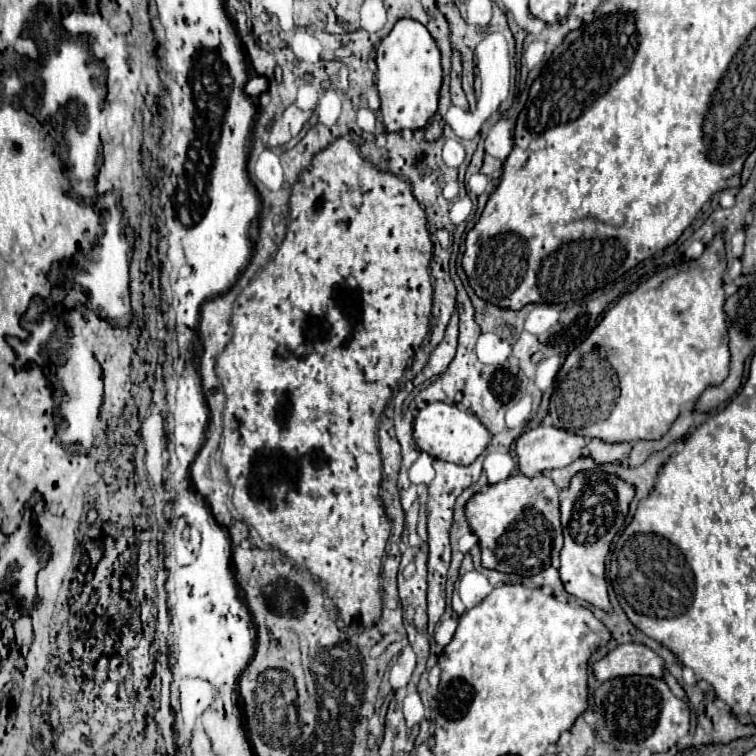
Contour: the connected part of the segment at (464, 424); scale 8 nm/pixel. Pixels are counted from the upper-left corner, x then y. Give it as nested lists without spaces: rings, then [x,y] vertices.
[[[430,403],[414,419],[414,441],[422,451],[436,459],[450,461],[456,465],[470,465],[490,445],[492,433],[474,413],[460,411],[456,405],[448,403]]]

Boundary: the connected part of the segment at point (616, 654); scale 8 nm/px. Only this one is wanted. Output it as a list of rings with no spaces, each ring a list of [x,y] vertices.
[[[624,643],[594,663],[594,677],[600,683],[616,677],[626,677],[626,675],[662,677],[664,661],[644,645]]]

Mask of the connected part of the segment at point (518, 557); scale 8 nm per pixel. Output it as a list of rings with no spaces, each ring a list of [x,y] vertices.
[[[522,473],[488,485],[466,503],[466,517],[472,531],[480,539],[482,565],[504,573],[518,573],[524,577],[536,575],[550,565],[550,549],[553,558],[559,557],[563,547],[560,521],[558,487],[542,473],[526,477]]]

